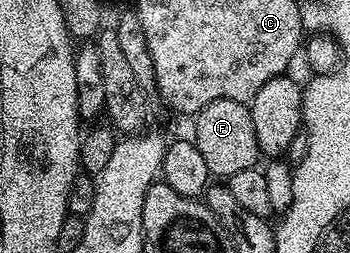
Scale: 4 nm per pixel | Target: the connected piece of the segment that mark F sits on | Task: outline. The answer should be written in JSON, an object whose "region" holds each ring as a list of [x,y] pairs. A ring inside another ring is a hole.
{"region":[[[216,99],[193,118],[194,145],[204,155],[208,171],[218,179],[227,179],[240,171],[248,171],[259,164],[260,154],[256,143],[256,127],[252,127],[250,106],[245,101]]]}

